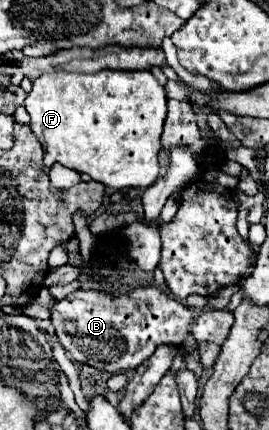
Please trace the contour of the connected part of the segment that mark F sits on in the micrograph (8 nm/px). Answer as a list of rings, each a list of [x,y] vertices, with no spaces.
[[[100,70],[98,74],[46,72],[34,80],[24,106],[30,114],[30,130],[40,144],[44,140],[46,168],[52,168],[52,164],[58,162],[80,174],[88,174],[114,190],[148,188],[156,182],[162,124],[166,118],[166,94],[150,70]]]

